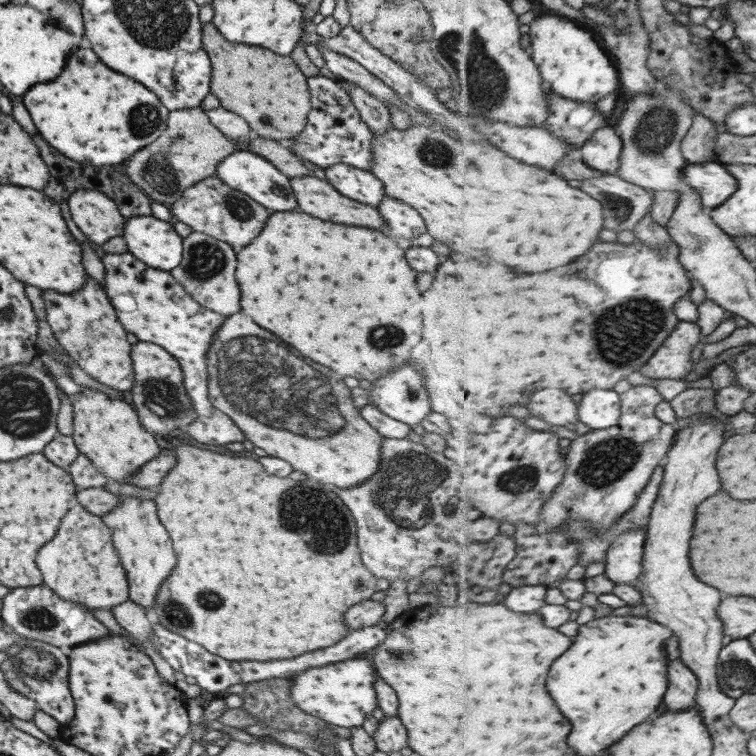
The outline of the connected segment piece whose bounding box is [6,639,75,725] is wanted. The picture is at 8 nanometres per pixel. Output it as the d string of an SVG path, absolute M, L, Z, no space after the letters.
M34 639L26 640L24 644L13 644L7 648L6 653L11 658L14 668L20 672L21 681L30 687L30 696L37 702L37 708L62 725L70 722L75 715L75 702L69 689L69 658L58 647Z

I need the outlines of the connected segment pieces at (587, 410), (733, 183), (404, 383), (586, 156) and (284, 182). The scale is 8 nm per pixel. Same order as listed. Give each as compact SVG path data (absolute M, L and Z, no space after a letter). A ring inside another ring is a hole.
M596 389L584 394L579 419L591 429L616 426L622 416L622 394L616 390Z
M720 161L690 164L686 179L699 189L710 210L725 203L739 189L739 180Z
M404 364L402 368L390 372L388 376L372 381L373 387L369 390L369 402L384 414L404 422L404 424L423 424L434 412L430 405L430 397L423 376L412 366Z
M616 127L600 129L584 148L581 159L596 170L618 174L622 166L625 142Z
M235 150L230 156L218 163L216 176L230 188L240 190L260 202L264 208L274 210L274 212L286 212L296 208L294 192L290 188L290 180L286 174L278 172L268 160L260 158L260 155L253 152L238 152Z

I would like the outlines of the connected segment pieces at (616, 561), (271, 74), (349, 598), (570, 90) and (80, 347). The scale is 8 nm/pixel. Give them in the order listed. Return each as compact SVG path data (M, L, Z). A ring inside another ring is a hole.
M648 528L628 531L619 539L607 554L606 574L618 585L634 585L644 572L645 548L647 545Z
M206 23L201 34L203 47L211 60L211 89L210 92L218 98L221 106L236 112L238 116L244 116L248 120L250 128L265 139L280 141L291 139L299 135L306 126L308 113L311 109L311 95L307 85L307 77L298 70L298 66L292 62L290 56L278 56L274 52L268 52L269 48L252 47L248 48L245 44L228 44L224 36L215 27L215 24Z
M175 443L174 458L176 464L168 472L168 476L160 484L160 492L155 494L153 500L158 504L158 516L164 528L170 532L176 552L176 568L172 576L164 580L160 586L153 609L158 615L158 622L164 627L175 632L192 642L203 646L208 652L217 654L226 660L284 660L296 658L306 652L314 652L320 648L334 646L348 634L348 628L342 622L344 612L354 606L356 602L368 600L375 593L376 577L372 575L361 561L360 550L356 546L356 524L352 514L342 504L342 500L333 491L330 485L306 479L298 482L292 478L278 478L264 472L264 466L251 457L226 456L212 450L202 450L190 443Z
M542 16L532 24L532 48L535 61L550 88L570 100L599 104L620 86L618 68L596 36L562 16Z
M88 276L80 292L60 294L43 291L46 304L46 319L58 344L70 355L88 376L100 384L124 392L135 385L130 342L112 307L111 301L100 284Z

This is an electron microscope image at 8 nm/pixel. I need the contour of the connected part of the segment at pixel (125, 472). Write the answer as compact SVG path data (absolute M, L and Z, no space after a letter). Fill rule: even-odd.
M84 387L82 392L70 396L73 406L73 442L80 453L85 454L108 479L127 483L132 473L139 471L160 448L154 435L140 424L135 407L122 399L110 398L104 392Z

